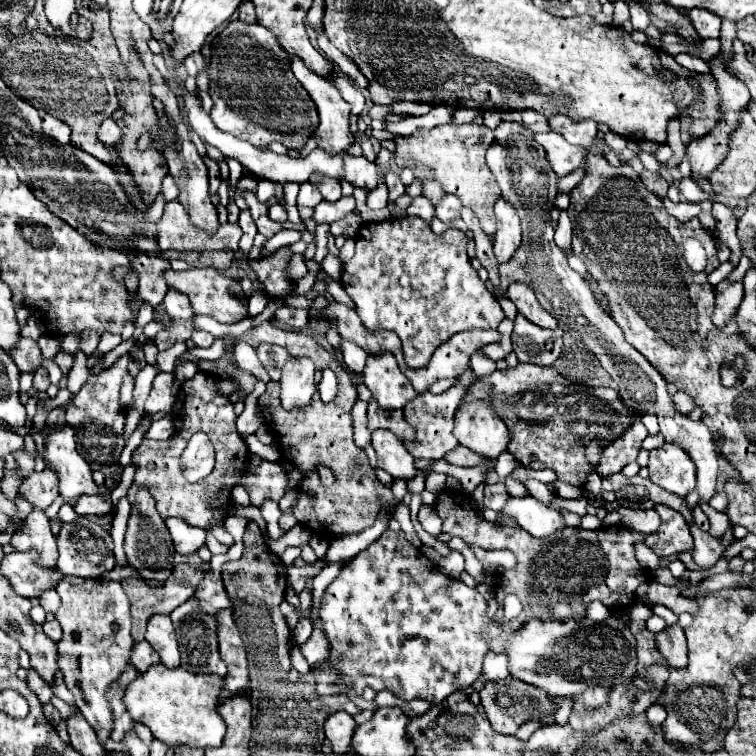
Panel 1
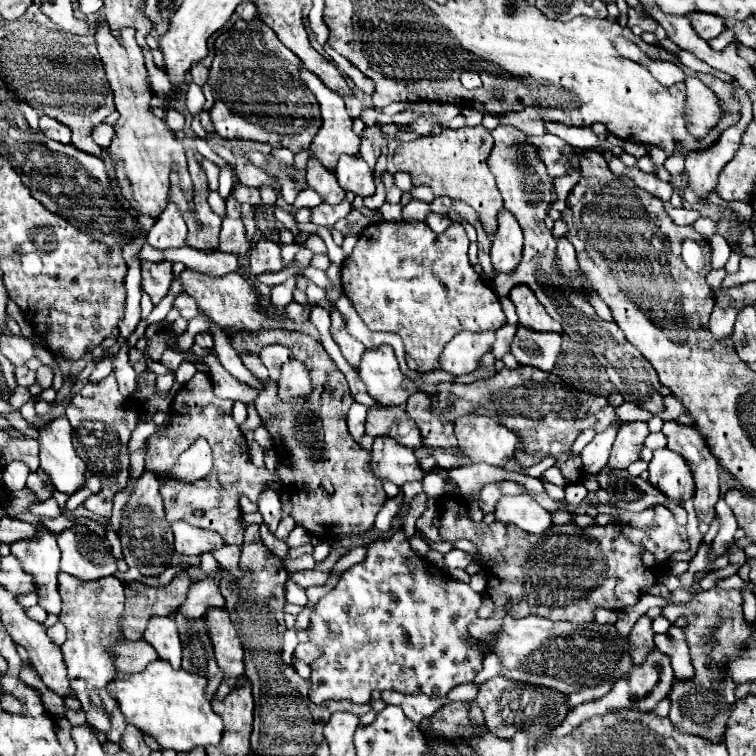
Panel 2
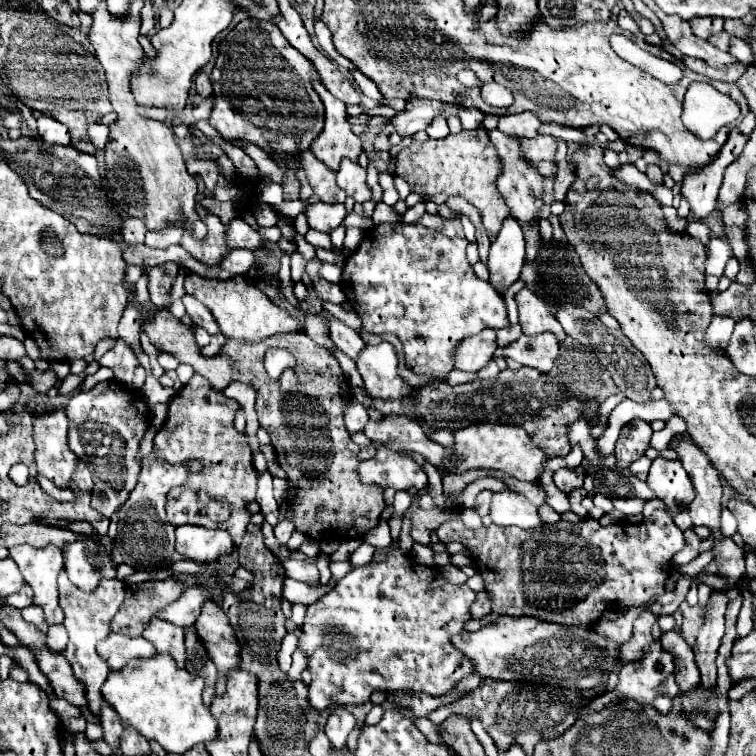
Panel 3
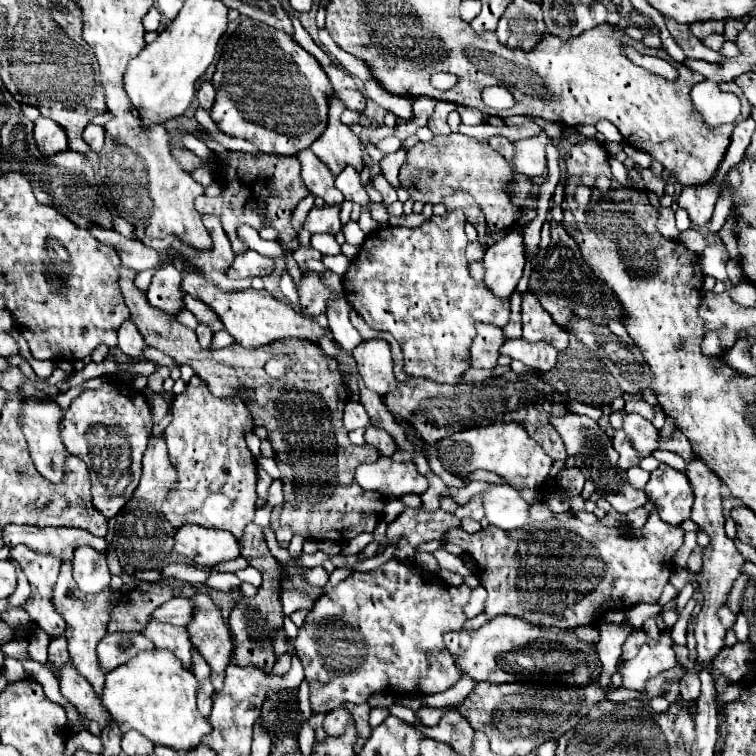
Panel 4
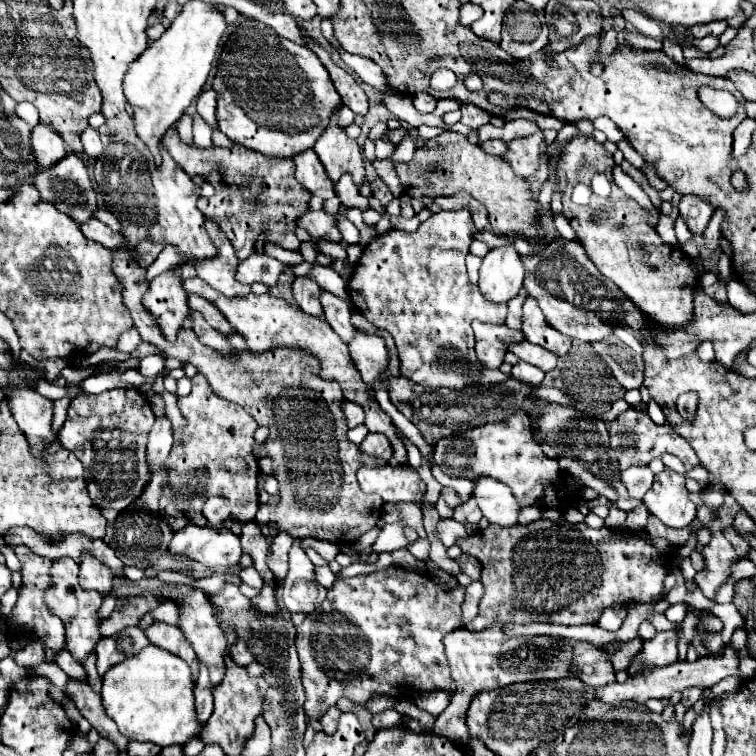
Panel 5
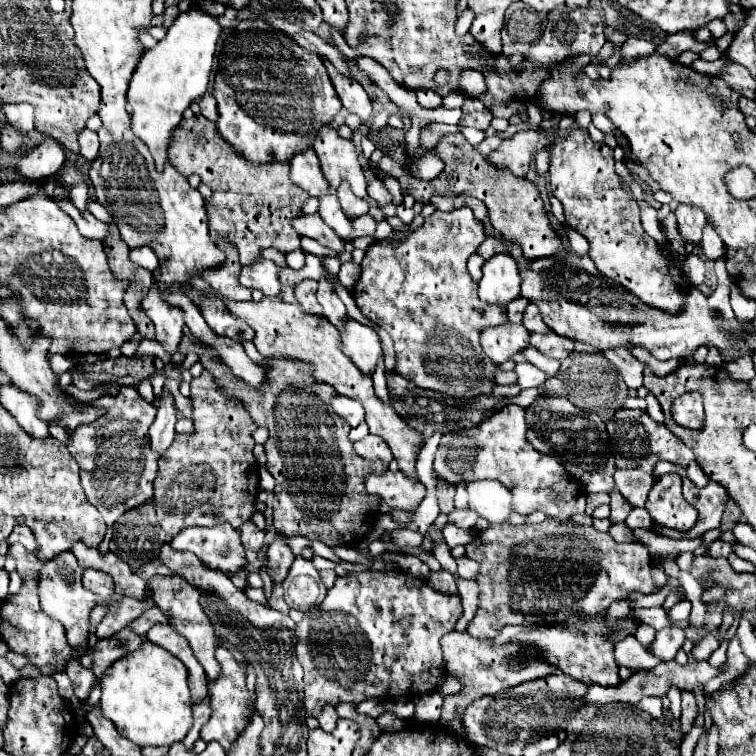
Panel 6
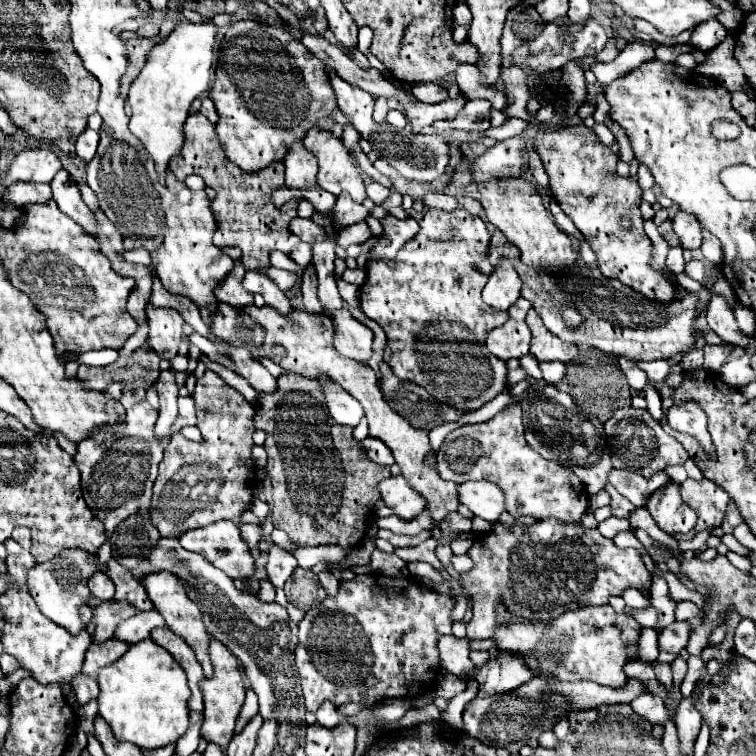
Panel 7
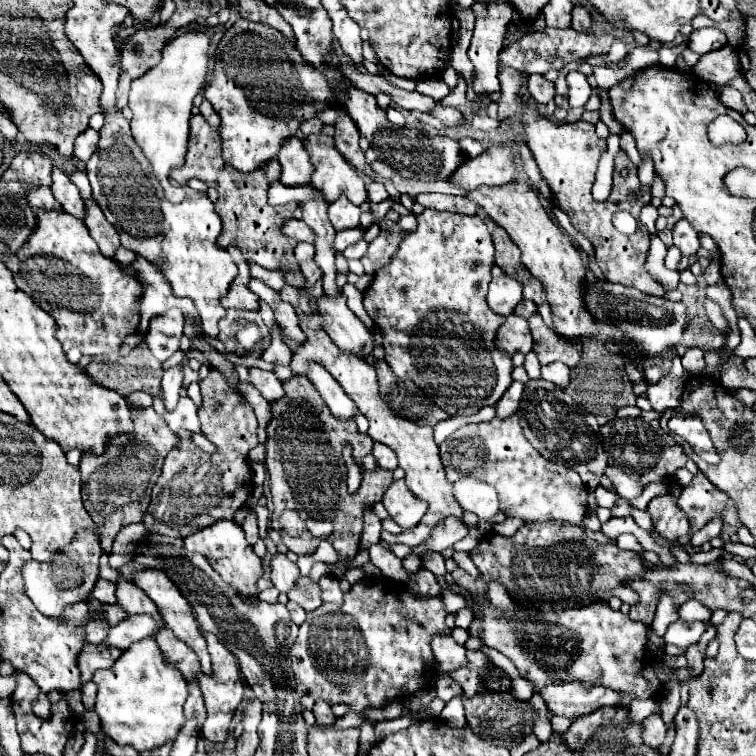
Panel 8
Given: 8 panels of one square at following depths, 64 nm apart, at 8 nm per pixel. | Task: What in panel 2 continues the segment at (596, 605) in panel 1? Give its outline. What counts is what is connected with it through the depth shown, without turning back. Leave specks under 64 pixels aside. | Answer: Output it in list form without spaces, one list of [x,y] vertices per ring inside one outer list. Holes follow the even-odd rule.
[[[596,608],[594,610],[594,622],[598,622],[598,624],[614,624],[616,622],[616,612],[614,610],[604,610],[604,608]]]

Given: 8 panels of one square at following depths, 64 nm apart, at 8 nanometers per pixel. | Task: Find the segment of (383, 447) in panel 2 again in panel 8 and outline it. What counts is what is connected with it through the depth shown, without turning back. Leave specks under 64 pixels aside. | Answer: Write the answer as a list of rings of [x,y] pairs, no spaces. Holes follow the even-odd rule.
[[[404,480],[392,482],[392,486],[382,496],[382,504],[386,506],[390,518],[396,520],[402,528],[416,526],[428,508],[420,498],[412,496]]]

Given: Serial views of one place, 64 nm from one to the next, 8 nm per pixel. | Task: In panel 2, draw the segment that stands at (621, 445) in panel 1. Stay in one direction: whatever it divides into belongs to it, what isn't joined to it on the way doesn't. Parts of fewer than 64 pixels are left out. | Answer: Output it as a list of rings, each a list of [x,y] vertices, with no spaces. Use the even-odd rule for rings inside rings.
[[[626,422],[618,430],[618,436],[614,440],[614,446],[608,458],[608,468],[622,470],[622,468],[628,468],[634,460],[638,460],[646,436],[648,436],[646,422]]]

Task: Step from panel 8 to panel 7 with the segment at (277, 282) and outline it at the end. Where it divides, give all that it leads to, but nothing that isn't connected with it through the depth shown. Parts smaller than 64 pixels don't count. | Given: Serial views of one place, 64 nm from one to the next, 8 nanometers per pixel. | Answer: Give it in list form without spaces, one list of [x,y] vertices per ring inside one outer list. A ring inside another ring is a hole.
[[[268,268],[268,274],[272,276],[272,280],[278,282],[278,286],[286,292],[288,288],[292,288],[300,278],[302,274],[298,272],[288,272],[288,270],[276,270],[276,268]]]

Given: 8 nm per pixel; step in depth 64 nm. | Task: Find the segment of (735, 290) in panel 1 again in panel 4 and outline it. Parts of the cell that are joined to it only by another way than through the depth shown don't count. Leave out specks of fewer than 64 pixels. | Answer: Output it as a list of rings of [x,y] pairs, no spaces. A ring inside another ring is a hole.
[[[708,330],[708,332],[704,332],[702,352],[704,352],[706,356],[720,356],[720,354],[722,354],[720,332],[722,332],[722,330]]]

